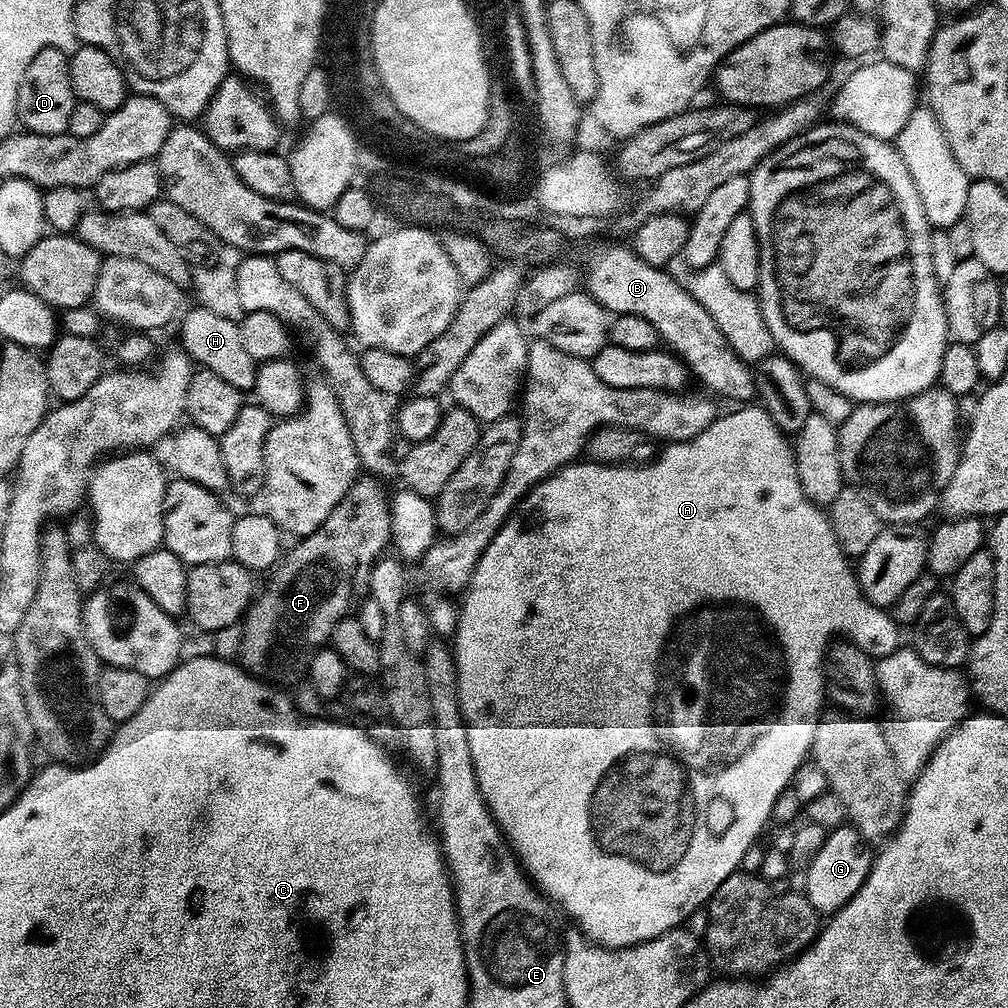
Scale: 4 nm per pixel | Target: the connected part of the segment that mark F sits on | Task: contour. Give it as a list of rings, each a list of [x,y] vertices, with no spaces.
[[[358,478],[350,486],[350,490],[342,498],[342,502],[338,502],[338,506],[334,506],[334,510],[330,510],[330,518],[326,518],[326,522],[322,522],[322,526],[318,526],[316,532],[311,532],[309,536],[297,539],[292,549],[283,553],[282,559],[277,563],[274,571],[271,573],[272,581],[264,588],[264,593],[257,595],[253,599],[252,604],[242,621],[242,629],[244,628],[244,637],[240,640],[240,657],[239,663],[247,668],[249,672],[263,678],[265,681],[271,682],[276,686],[288,686],[284,684],[296,684],[300,679],[304,680],[309,675],[311,660],[317,651],[323,649],[325,645],[332,639],[332,631],[334,626],[338,626],[338,622],[349,615],[368,596],[368,579],[370,578],[370,570],[381,556],[385,555],[386,549],[389,547],[392,539],[392,505],[390,503],[389,493],[384,493],[384,488],[379,479],[376,478]]]

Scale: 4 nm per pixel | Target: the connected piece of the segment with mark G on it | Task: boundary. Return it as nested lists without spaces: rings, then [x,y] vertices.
[[[845,826],[831,829],[822,850],[818,850],[814,862],[810,862],[810,866],[803,873],[803,895],[807,896],[810,906],[814,906],[816,912],[837,912],[839,908],[846,906],[846,902],[850,902],[850,898],[854,898],[854,894],[858,894],[862,882],[866,882],[873,859],[873,849],[868,841],[860,837],[856,828]]]

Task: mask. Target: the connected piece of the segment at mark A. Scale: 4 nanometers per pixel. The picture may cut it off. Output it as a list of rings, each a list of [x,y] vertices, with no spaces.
[[[740,406],[740,407],[737,407],[737,408],[740,408],[740,409],[738,409],[738,410],[737,410],[737,412],[728,412],[728,413],[726,413],[726,414],[725,414],[725,416],[724,416],[724,413],[723,413],[723,414],[720,414],[720,415],[717,415],[717,417],[716,417],[716,421],[715,421],[715,422],[714,422],[714,423],[712,423],[712,424],[711,424],[711,425],[710,425],[710,426],[709,426],[709,428],[707,428],[707,429],[706,429],[706,430],[702,430],[702,434],[698,434],[698,435],[697,435],[697,436],[695,436],[695,437],[694,437],[694,438],[693,438],[693,440],[687,440],[687,441],[686,441],[686,442],[678,442],[678,443],[677,443],[677,444],[668,444],[668,445],[667,445],[667,447],[665,447],[665,449],[666,449],[666,450],[665,450],[665,452],[664,452],[664,453],[662,453],[662,452],[663,452],[663,451],[661,451],[661,452],[660,452],[660,453],[659,453],[659,455],[657,455],[657,456],[656,456],[656,457],[655,457],[655,458],[652,458],[652,459],[649,459],[649,460],[648,460],[648,461],[647,461],[647,462],[625,462],[625,463],[623,463],[623,464],[621,464],[621,465],[618,465],[618,464],[594,464],[594,463],[591,463],[591,462],[583,462],[583,463],[584,463],[584,464],[580,464],[580,463],[581,463],[581,462],[573,462],[573,463],[571,463],[571,464],[568,464],[568,465],[566,465],[566,466],[565,466],[565,468],[560,468],[560,469],[559,469],[559,470],[558,470],[558,471],[557,471],[557,472],[555,472],[555,473],[554,473],[554,475],[553,475],[553,476],[547,476],[547,477],[546,477],[546,478],[545,478],[545,479],[544,479],[544,480],[543,480],[543,482],[542,482],[542,483],[540,483],[540,484],[536,484],[536,485],[535,485],[535,486],[534,486],[534,487],[532,487],[532,488],[531,488],[531,489],[530,489],[530,491],[528,491],[528,495],[527,495],[527,496],[525,496],[525,497],[524,497],[524,499],[523,499],[523,500],[521,500],[521,502],[520,502],[520,505],[519,505],[519,506],[517,506],[517,507],[516,507],[516,510],[515,510],[515,512],[513,512],[513,513],[512,513],[512,515],[511,515],[511,516],[509,516],[509,518],[508,518],[508,521],[506,521],[506,523],[505,523],[505,524],[503,524],[503,525],[502,525],[502,526],[501,526],[501,527],[500,527],[500,529],[499,529],[499,530],[498,530],[498,534],[494,534],[494,538],[493,538],[493,539],[492,539],[492,541],[491,541],[491,542],[490,542],[490,546],[486,546],[486,550],[485,550],[485,551],[484,551],[484,553],[483,553],[483,554],[482,554],[482,558],[478,558],[478,566],[477,566],[477,567],[476,567],[476,569],[475,569],[475,570],[474,570],[474,574],[473,574],[473,575],[472,575],[472,577],[471,577],[471,578],[470,578],[470,582],[469,582],[469,583],[468,583],[468,587],[467,587],[467,589],[466,589],[466,591],[465,591],[465,592],[464,592],[464,593],[463,593],[463,596],[462,596],[462,599],[464,599],[464,608],[463,608],[463,604],[462,604],[462,607],[461,607],[461,608],[460,608],[460,609],[459,609],[459,614],[460,614],[460,621],[459,621],[459,622],[458,622],[458,623],[456,623],[456,630],[455,630],[455,633],[454,633],[454,641],[455,641],[455,640],[456,640],[456,644],[455,644],[455,643],[454,643],[454,651],[455,651],[455,653],[456,653],[456,665],[457,665],[457,666],[458,666],[458,694],[459,694],[459,695],[460,695],[460,705],[461,705],[461,706],[462,706],[462,714],[463,714],[463,715],[464,715],[464,721],[465,721],[465,722],[466,722],[466,734],[470,734],[470,755],[472,755],[472,756],[473,756],[473,758],[474,758],[474,770],[475,770],[475,771],[476,771],[476,773],[477,773],[477,774],[478,774],[478,786],[482,786],[482,794],[483,794],[483,795],[484,795],[484,797],[485,797],[485,798],[486,798],[486,806],[487,806],[487,807],[488,807],[488,809],[490,809],[490,810],[491,810],[491,811],[492,811],[492,817],[493,817],[493,818],[495,818],[495,819],[496,819],[496,825],[497,825],[497,826],[499,826],[499,827],[500,827],[500,831],[501,831],[501,832],[503,832],[503,833],[504,833],[504,835],[505,835],[505,837],[506,837],[506,839],[507,839],[507,841],[508,841],[508,843],[509,843],[509,845],[510,845],[510,847],[511,847],[511,849],[512,849],[512,851],[513,851],[513,853],[515,853],[515,855],[516,855],[516,856],[517,856],[517,857],[518,857],[518,860],[519,860],[519,863],[520,863],[520,864],[521,864],[521,865],[522,865],[522,867],[523,867],[523,869],[524,869],[524,871],[525,871],[525,873],[527,873],[527,875],[528,875],[528,876],[529,876],[529,877],[530,877],[530,879],[531,879],[531,881],[532,881],[532,883],[533,883],[533,885],[535,885],[535,887],[536,887],[536,888],[537,888],[537,889],[539,889],[539,891],[540,891],[540,892],[541,892],[541,893],[543,893],[543,895],[544,895],[544,896],[545,896],[545,897],[547,897],[547,899],[548,899],[548,900],[549,900],[549,901],[551,901],[551,903],[552,903],[552,904],[553,904],[553,905],[556,905],[556,906],[559,906],[559,907],[560,907],[560,908],[561,908],[561,909],[562,909],[562,912],[563,912],[563,908],[562,908],[562,907],[564,907],[564,912],[565,912],[565,913],[564,913],[564,912],[563,912],[563,915],[564,915],[564,916],[565,916],[565,917],[567,917],[567,916],[566,916],[566,915],[568,915],[568,916],[569,916],[569,918],[570,918],[570,919],[572,919],[572,920],[576,920],[576,924],[575,924],[575,927],[576,927],[576,928],[577,928],[577,929],[579,929],[579,931],[581,931],[581,932],[583,932],[583,933],[584,933],[584,935],[585,935],[585,937],[587,937],[587,939],[589,939],[589,940],[591,940],[591,941],[592,941],[592,943],[594,943],[594,944],[601,944],[601,945],[602,945],[602,947],[604,947],[604,948],[629,948],[629,947],[630,947],[630,946],[634,946],[634,945],[635,945],[635,944],[641,944],[641,943],[642,943],[642,942],[646,942],[646,941],[647,941],[647,940],[653,940],[653,939],[654,939],[654,938],[658,938],[658,937],[659,937],[659,936],[661,936],[661,935],[662,935],[662,934],[666,934],[666,933],[667,933],[667,932],[669,932],[669,931],[670,931],[670,930],[674,930],[674,929],[675,929],[675,928],[679,928],[679,927],[681,927],[681,925],[683,925],[683,924],[684,924],[684,923],[685,923],[685,922],[688,922],[688,921],[684,921],[684,920],[688,920],[688,919],[690,919],[690,918],[691,918],[691,916],[692,916],[692,915],[694,915],[694,914],[695,914],[695,912],[696,912],[696,911],[698,911],[698,910],[699,910],[699,908],[700,908],[700,911],[701,911],[701,909],[703,909],[703,908],[704,908],[704,907],[705,907],[705,905],[707,905],[707,902],[708,902],[708,899],[710,899],[710,897],[711,897],[711,896],[712,896],[712,895],[713,895],[713,894],[714,894],[714,890],[718,890],[718,886],[722,886],[722,882],[726,882],[726,878],[730,878],[730,874],[731,874],[731,873],[732,873],[732,872],[735,872],[735,871],[737,871],[737,869],[739,869],[739,868],[740,868],[740,867],[741,867],[741,865],[743,865],[743,864],[740,864],[740,863],[742,863],[742,862],[743,862],[743,860],[744,860],[744,855],[746,855],[746,854],[747,854],[747,852],[748,852],[748,851],[750,851],[750,850],[751,850],[751,848],[752,848],[752,843],[754,843],[754,842],[755,842],[755,840],[756,840],[756,839],[758,839],[758,838],[759,838],[759,836],[760,836],[760,831],[762,831],[762,830],[763,830],[763,828],[764,828],[764,823],[766,823],[766,822],[767,822],[767,823],[769,823],[769,821],[771,821],[771,820],[772,820],[772,811],[773,811],[773,810],[774,810],[774,798],[778,798],[778,794],[782,794],[782,790],[783,790],[783,789],[784,789],[784,788],[787,788],[787,787],[789,787],[789,785],[791,785],[791,783],[792,783],[792,779],[793,779],[793,778],[794,778],[794,774],[795,774],[795,773],[796,773],[796,771],[797,771],[797,770],[798,770],[798,766],[802,766],[802,765],[803,765],[803,764],[804,764],[804,762],[805,762],[805,760],[807,760],[807,759],[809,759],[809,756],[810,756],[810,753],[811,753],[811,750],[812,750],[812,743],[813,743],[813,742],[814,742],[814,730],[815,730],[815,729],[816,729],[816,721],[817,721],[817,719],[818,719],[818,717],[819,717],[819,716],[820,716],[820,715],[821,715],[821,712],[820,712],[820,707],[822,707],[822,706],[823,706],[823,704],[826,704],[826,689],[825,689],[825,686],[824,686],[824,653],[825,653],[825,651],[826,651],[826,649],[827,649],[827,647],[828,647],[828,645],[829,645],[829,644],[831,644],[831,643],[833,643],[833,640],[834,640],[834,638],[843,638],[843,639],[845,639],[845,640],[850,640],[850,641],[852,641],[852,643],[854,643],[854,644],[857,644],[857,646],[858,646],[858,647],[860,647],[860,649],[862,649],[862,651],[864,651],[864,653],[865,653],[865,654],[867,654],[867,656],[870,656],[870,657],[873,657],[873,658],[879,658],[879,657],[881,657],[881,656],[888,656],[888,655],[889,655],[889,653],[891,653],[891,652],[892,652],[892,651],[893,651],[893,650],[895,650],[895,649],[897,649],[897,648],[899,648],[899,647],[901,647],[901,644],[902,644],[902,640],[900,640],[900,632],[902,632],[902,628],[901,628],[901,625],[899,625],[899,624],[897,624],[897,623],[895,623],[895,622],[894,622],[894,621],[893,621],[893,619],[892,619],[892,617],[891,617],[891,615],[889,615],[889,613],[888,613],[888,612],[887,612],[887,611],[885,611],[885,609],[883,609],[883,608],[879,608],[879,607],[878,607],[878,606],[874,606],[874,605],[873,605],[873,604],[871,604],[871,603],[870,603],[870,601],[869,601],[869,600],[868,600],[868,599],[867,599],[867,598],[866,598],[866,597],[864,597],[864,595],[863,595],[863,594],[862,594],[862,590],[861,590],[861,589],[860,589],[860,581],[859,581],[859,580],[857,580],[857,578],[856,578],[856,573],[855,573],[855,571],[854,571],[854,568],[853,568],[853,565],[851,565],[851,566],[850,566],[850,565],[848,565],[848,564],[851,564],[851,563],[850,563],[850,560],[849,560],[849,557],[847,557],[847,556],[845,556],[845,554],[844,554],[844,552],[843,552],[843,550],[841,550],[841,549],[840,549],[840,547],[839,547],[839,546],[838,546],[838,538],[837,538],[837,537],[836,537],[836,535],[835,535],[835,534],[834,534],[834,530],[833,530],[833,529],[832,529],[832,522],[831,522],[831,520],[829,520],[829,519],[828,519],[828,514],[827,514],[827,511],[825,511],[825,509],[824,509],[824,508],[823,508],[823,507],[821,507],[821,505],[818,505],[818,504],[815,504],[815,503],[814,503],[814,502],[810,502],[810,498],[806,498],[806,494],[805,494],[805,493],[804,493],[804,491],[803,491],[803,490],[802,490],[802,486],[801,486],[801,485],[800,485],[800,483],[799,483],[799,482],[798,482],[798,470],[797,470],[797,469],[796,469],[796,458],[795,458],[795,455],[794,455],[794,448],[793,448],[793,445],[792,445],[792,444],[791,444],[791,443],[790,443],[790,440],[789,440],[789,437],[788,437],[788,436],[787,436],[787,435],[785,435],[785,433],[782,433],[782,432],[780,432],[780,431],[779,431],[779,430],[778,430],[778,426],[774,426],[774,422],[773,422],[773,421],[772,421],[772,419],[771,419],[771,418],[770,418],[770,414],[769,414],[769,413],[768,413],[768,412],[766,412],[766,411],[764,411],[764,409],[763,409],[763,407],[760,407],[760,406],[755,406],[755,407],[756,407],[756,408],[748,408],[748,407],[752,407],[752,406]]]

